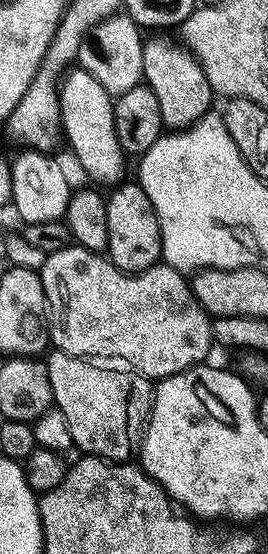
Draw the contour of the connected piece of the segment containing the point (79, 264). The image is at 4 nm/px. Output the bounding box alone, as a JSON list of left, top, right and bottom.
[39,244,214,380]

